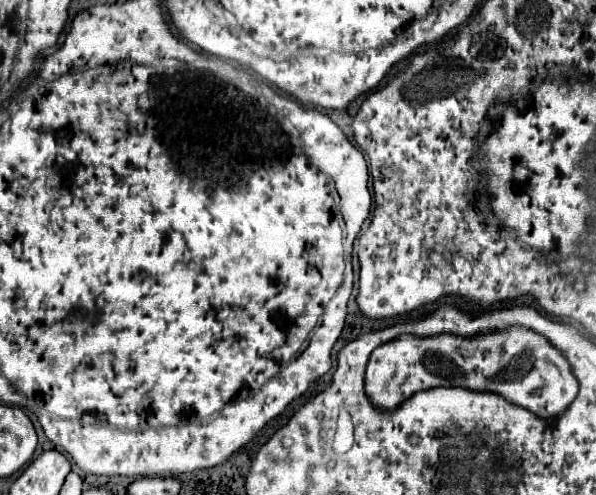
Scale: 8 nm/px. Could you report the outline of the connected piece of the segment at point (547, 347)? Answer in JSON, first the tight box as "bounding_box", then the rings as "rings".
{"bounding_box":[365,327,579,419],"rings":[[[525,327],[483,333],[473,339],[455,335],[415,339],[403,335],[371,353],[365,371],[365,393],[375,409],[397,409],[417,391],[435,387],[463,387],[495,393],[543,419],[555,419],[565,413],[579,393],[577,379],[571,375],[567,359],[545,337]]]}

